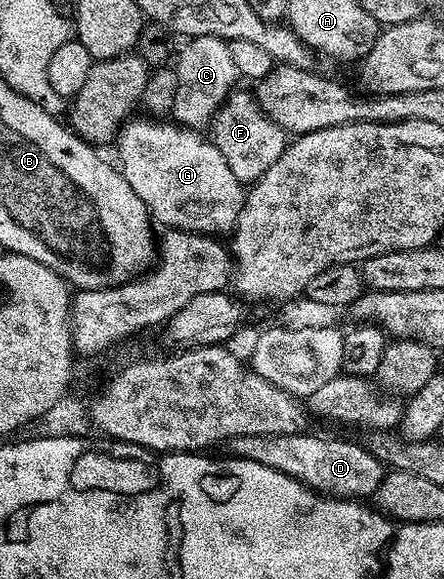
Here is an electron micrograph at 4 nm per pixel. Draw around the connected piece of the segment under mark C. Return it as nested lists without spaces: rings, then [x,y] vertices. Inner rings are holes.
[[[193,37],[184,44],[187,45],[180,52],[178,49],[173,60],[177,87],[173,94],[170,115],[185,128],[199,130],[214,120],[215,111],[236,87],[235,80],[238,81],[240,75],[233,62],[230,43],[221,37]]]

